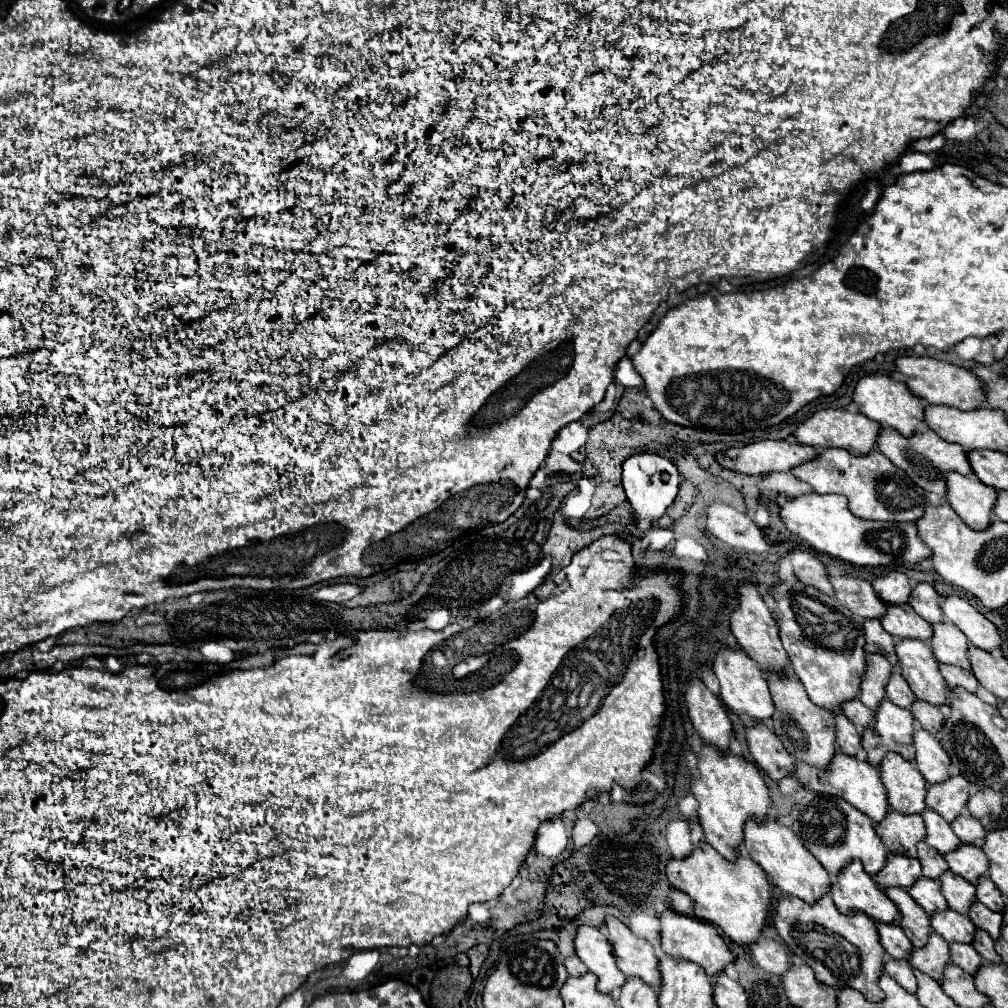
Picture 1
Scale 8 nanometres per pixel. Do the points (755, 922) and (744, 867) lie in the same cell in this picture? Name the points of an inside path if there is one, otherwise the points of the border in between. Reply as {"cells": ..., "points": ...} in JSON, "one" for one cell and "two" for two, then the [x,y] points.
{"cells":"one","points":[[749,907]]}

